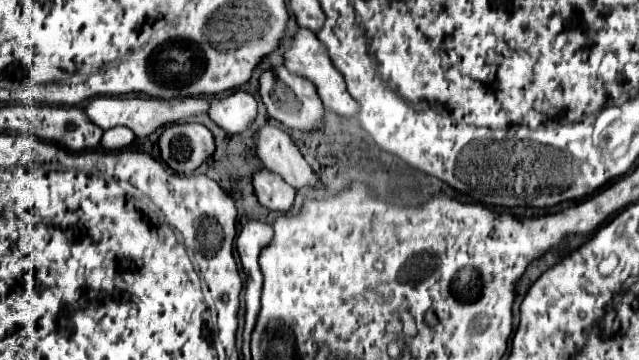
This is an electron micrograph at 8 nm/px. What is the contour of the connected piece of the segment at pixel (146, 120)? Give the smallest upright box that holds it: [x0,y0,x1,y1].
[84,97,166,131]

